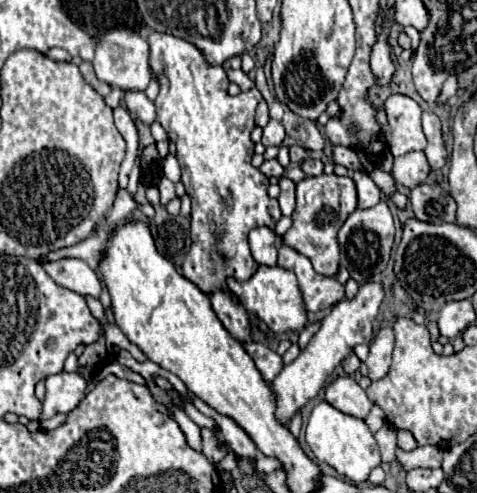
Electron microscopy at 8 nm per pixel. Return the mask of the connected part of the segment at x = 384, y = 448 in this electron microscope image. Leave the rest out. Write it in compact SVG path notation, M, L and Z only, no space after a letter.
M384 425L378 433L374 433L380 453L382 453L382 461L384 463L392 463L396 459L396 429L392 429L392 425Z

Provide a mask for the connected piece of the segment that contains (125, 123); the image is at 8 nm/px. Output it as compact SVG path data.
M116 107L114 109L114 121L116 121L116 127L118 131L122 133L122 137L126 139L126 159L122 163L122 169L120 169L120 181L118 181L118 187L120 189L126 189L128 185L128 175L130 175L130 169L134 165L134 157L136 157L136 151L138 151L138 133L136 133L136 127L134 127L134 121L130 117L130 113L122 107Z

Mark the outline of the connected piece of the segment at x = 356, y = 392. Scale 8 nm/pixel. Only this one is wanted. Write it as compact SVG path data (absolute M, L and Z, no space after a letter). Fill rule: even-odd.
M350 375L336 377L330 385L326 385L324 401L328 401L332 407L340 409L346 415L360 417L360 419L364 419L374 405L368 399L366 391Z

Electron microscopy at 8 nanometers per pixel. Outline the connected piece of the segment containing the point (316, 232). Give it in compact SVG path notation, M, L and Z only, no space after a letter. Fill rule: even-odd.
M318 175L306 177L296 185L296 209L292 213L292 227L282 237L284 245L296 249L308 257L320 275L338 273L338 243L336 233L344 219L356 209L356 187L350 177L338 175Z

